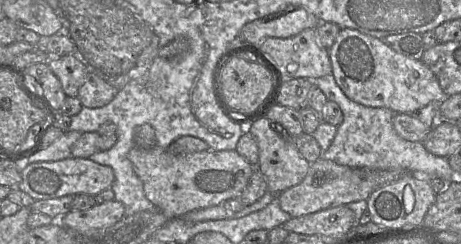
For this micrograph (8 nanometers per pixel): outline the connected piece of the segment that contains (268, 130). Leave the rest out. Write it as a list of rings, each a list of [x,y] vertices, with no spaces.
[[[265,116],[247,126],[246,129],[245,132],[249,132],[257,142],[259,156],[256,171],[264,175],[268,184],[268,192],[278,195],[303,181],[311,163],[299,153],[293,143],[294,138],[281,125],[270,121]]]

